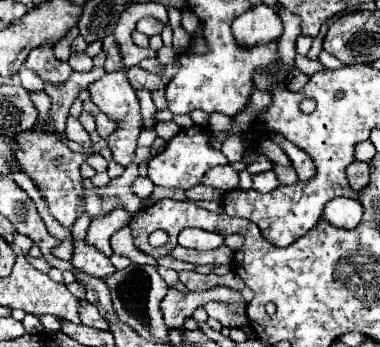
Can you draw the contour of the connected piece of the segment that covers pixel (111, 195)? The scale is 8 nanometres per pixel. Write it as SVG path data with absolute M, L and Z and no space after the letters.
M137 163L125 167L125 173L119 179L113 179L107 187L99 189L99 195L105 199L105 211L109 213L115 205L125 207L129 213L135 213L139 207L139 197L131 191L133 181L139 177Z

